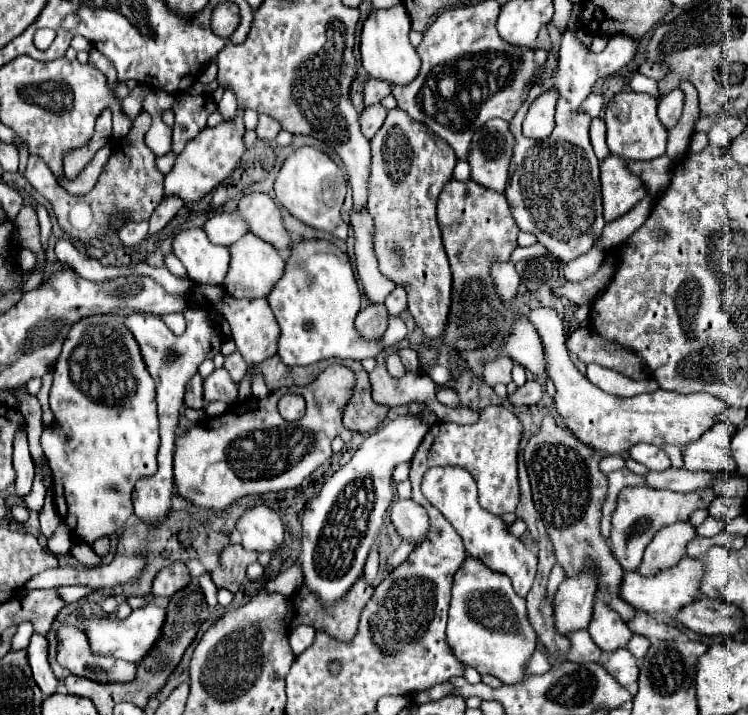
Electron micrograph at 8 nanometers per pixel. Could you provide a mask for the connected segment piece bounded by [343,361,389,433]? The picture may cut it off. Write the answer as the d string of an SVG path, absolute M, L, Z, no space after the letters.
M347 361L347 365L357 375L357 383L353 387L353 399L349 399L349 407L345 409L343 425L351 431L369 433L385 421L385 415L387 415L389 407L377 405L371 399L369 379L367 379L367 373L363 371L361 363L359 361Z

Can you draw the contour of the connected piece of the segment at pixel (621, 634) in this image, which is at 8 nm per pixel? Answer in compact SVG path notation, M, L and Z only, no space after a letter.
M595 601L593 605L593 619L589 631L597 647L601 647L601 651L607 653L625 647L633 635L627 623L621 621L621 617L613 609L609 609L609 605L603 601Z

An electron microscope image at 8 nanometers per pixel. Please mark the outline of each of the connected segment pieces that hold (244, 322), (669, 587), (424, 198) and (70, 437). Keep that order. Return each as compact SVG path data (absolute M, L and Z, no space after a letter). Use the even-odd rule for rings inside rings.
M197 287L193 289L193 303L197 307L207 307L217 311L231 327L233 331L233 339L237 345L237 351L243 355L243 359L247 363L261 363L269 357L273 357L277 353L277 337L279 337L279 325L275 321L275 315L271 311L271 307L267 305L265 299L231 299L229 295L225 295L225 291L221 287ZM213 289L217 291L217 297L213 293Z
M683 557L681 563L669 567L669 571L659 571L657 575L649 575L649 577L637 575L637 569L627 571L619 585L619 597L631 607L645 613L651 613L651 611L677 613L681 607L685 607L695 599L699 591L701 575L703 575L703 563L699 559L689 559L689 557Z
M391 109L383 127L371 139L371 179L369 179L369 213L375 221L375 253L379 259L379 269L383 275L395 283L403 283L407 289L409 311L415 317L417 325L427 337L441 337L445 333L445 323L449 323L449 301L451 301L451 267L447 253L441 243L441 231L437 225L435 209L437 197L445 183L453 175L457 155L449 143L443 143L441 137L433 135L423 123L413 121L401 109Z
M109 313L109 315L91 315L91 317L85 317L85 319L79 319L71 327L69 335L65 337L63 351L61 351L53 371L55 371L55 377L53 377L53 387L51 387L51 393L49 393L49 403L51 403L53 415L55 415L55 423L53 423L53 427L43 429L41 447L43 447L43 453L49 459L49 467L51 467L51 473L53 473L53 495L55 495L55 505L57 505L57 511L59 511L61 519L69 525L73 537L83 539L85 543L93 543L95 539L99 539L103 535L113 535L119 527L123 527L123 523L129 519L129 515L133 515L131 493L133 493L135 481L139 477L149 477L157 471L155 455L157 455L157 447L159 447L159 431L157 431L159 423L157 423L155 383L153 383L153 379L149 377L149 373L143 365L143 359L141 359L141 353L139 353L139 347L137 347L133 335L123 325L123 317L113 315L113 313Z

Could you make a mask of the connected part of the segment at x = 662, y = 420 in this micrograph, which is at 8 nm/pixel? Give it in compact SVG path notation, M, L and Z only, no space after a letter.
M537 307L529 313L529 321L539 331L547 355L549 355L549 377L557 387L555 405L559 415L563 417L567 429L585 445L603 451L603 453L623 453L631 449L635 443L653 443L653 445L685 445L695 441L701 433L705 433L717 417L727 409L723 399L705 393L681 395L657 389L655 393L635 395L635 397L617 397L595 387L579 369L571 363L571 358L565 347L563 321L549 307Z

